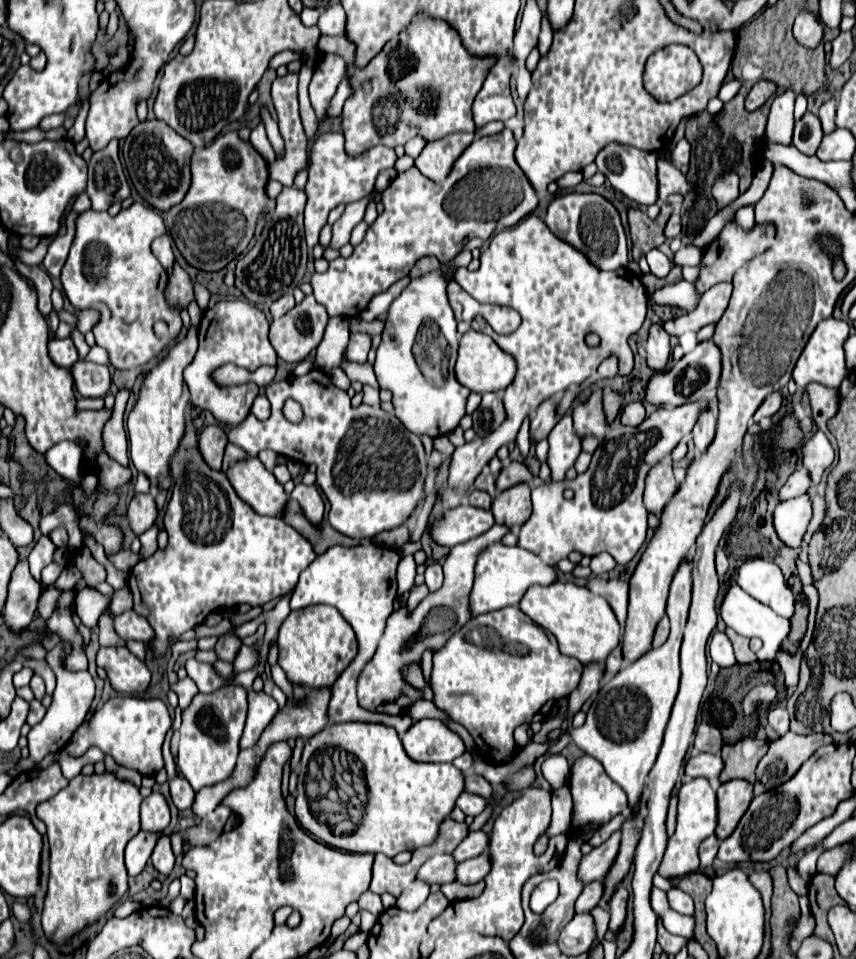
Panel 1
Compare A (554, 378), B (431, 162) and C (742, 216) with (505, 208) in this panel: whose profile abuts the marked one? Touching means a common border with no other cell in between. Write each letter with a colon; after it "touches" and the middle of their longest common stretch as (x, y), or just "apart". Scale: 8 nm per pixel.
A: touches (509, 227)
B: touches (450, 170)
C: apart

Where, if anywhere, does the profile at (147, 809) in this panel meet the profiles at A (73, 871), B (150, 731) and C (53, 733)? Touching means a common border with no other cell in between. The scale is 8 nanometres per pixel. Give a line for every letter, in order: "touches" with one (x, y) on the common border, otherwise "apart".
A: touches (139, 814)
B: apart
C: apart

